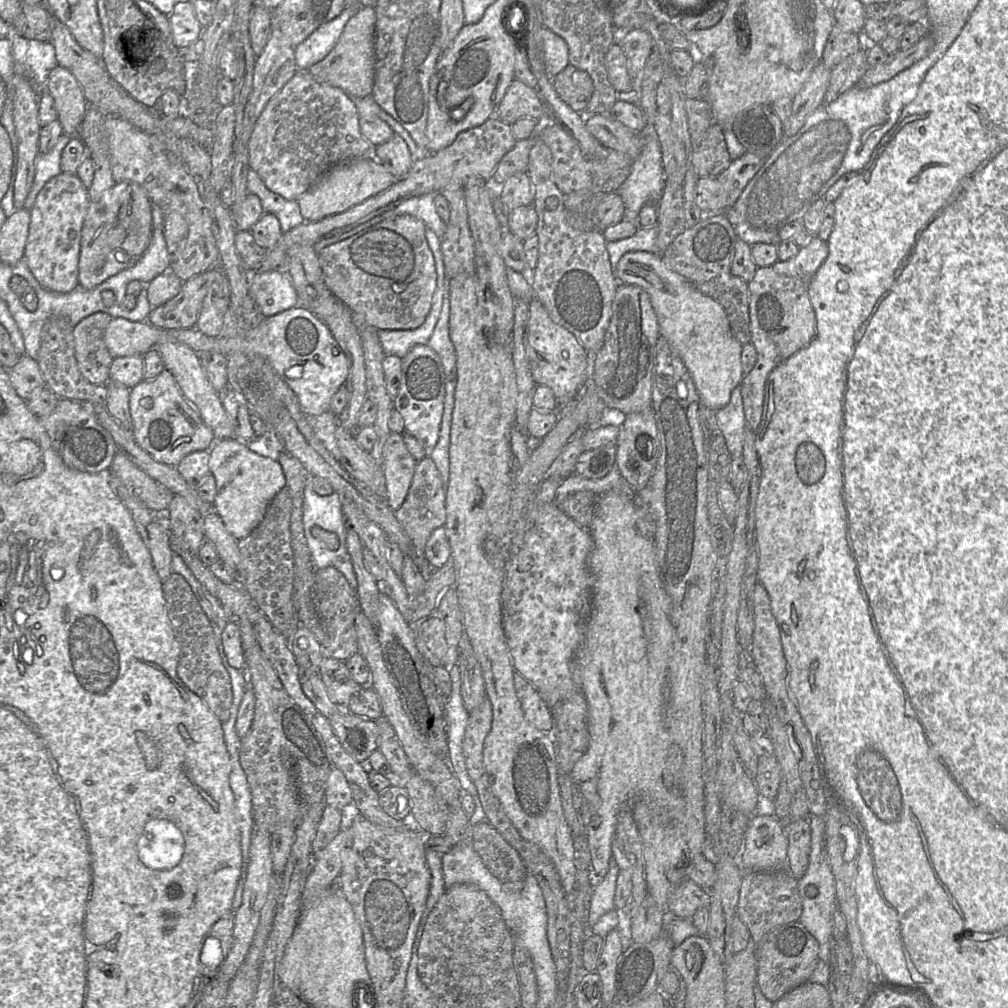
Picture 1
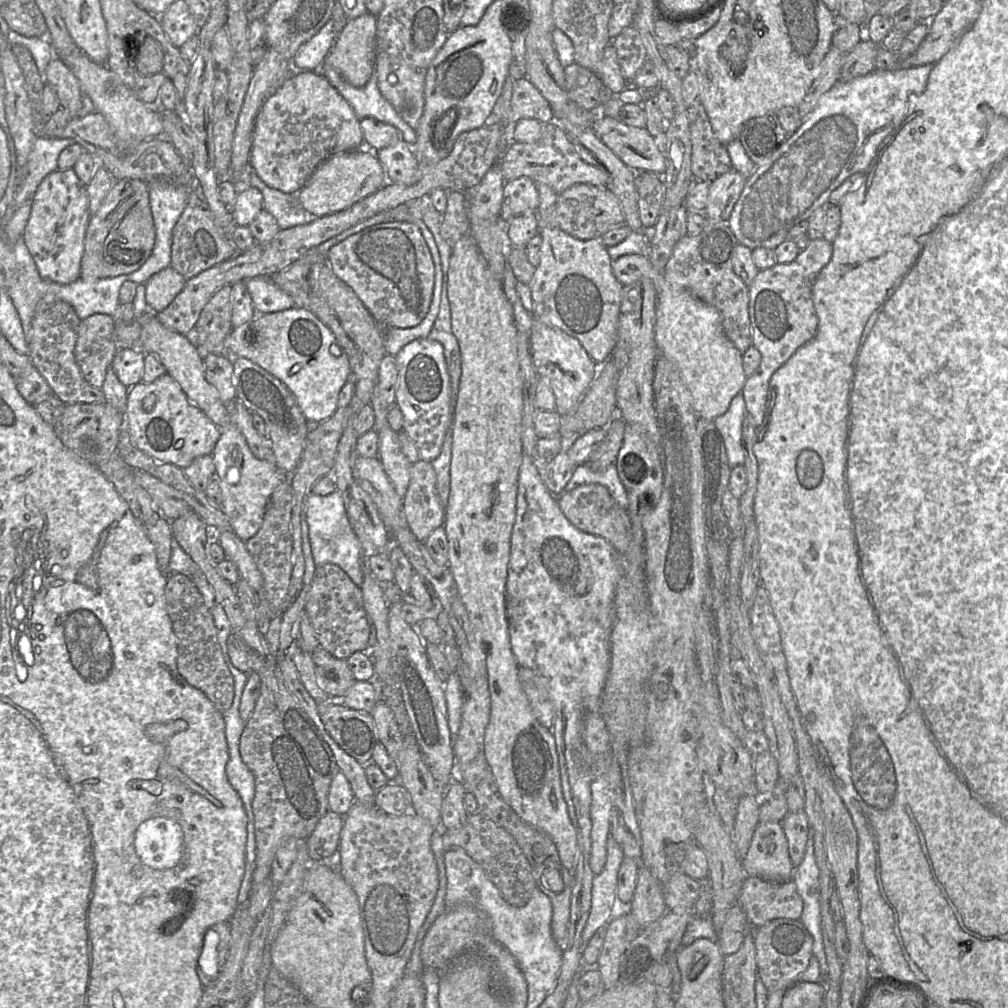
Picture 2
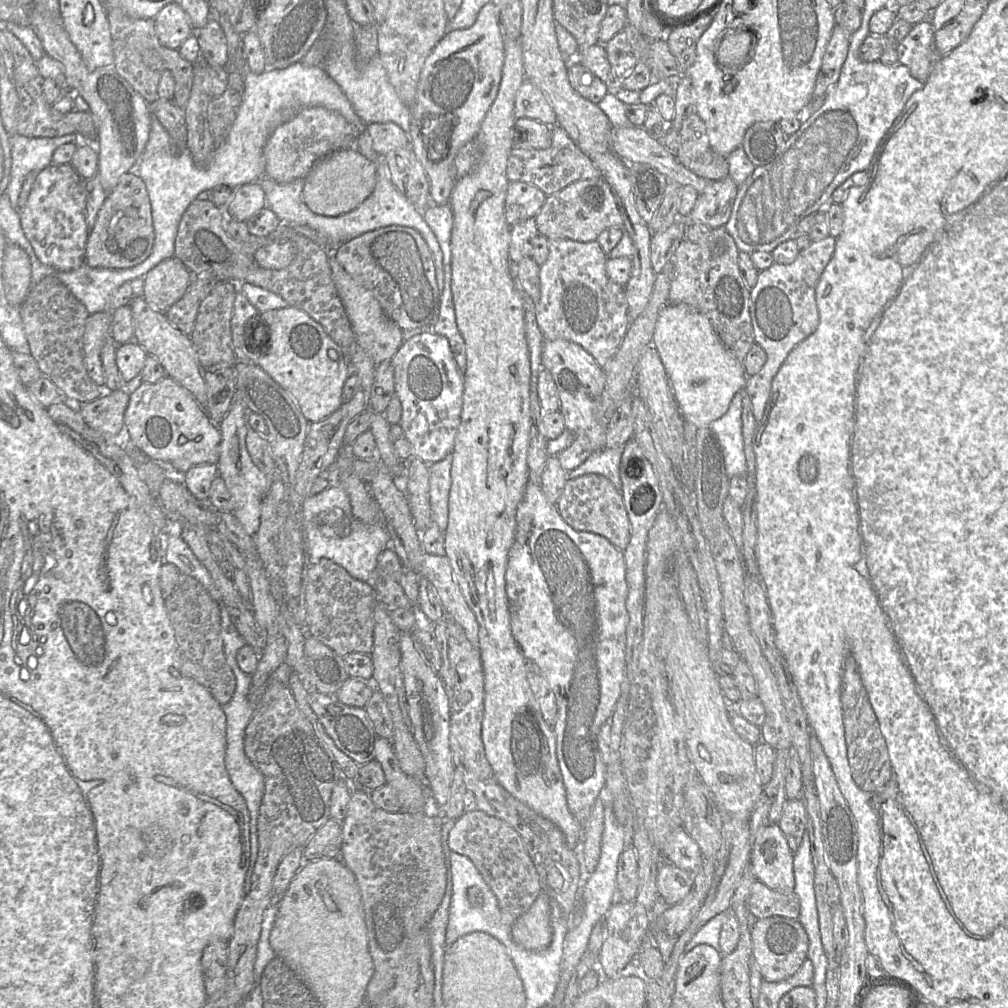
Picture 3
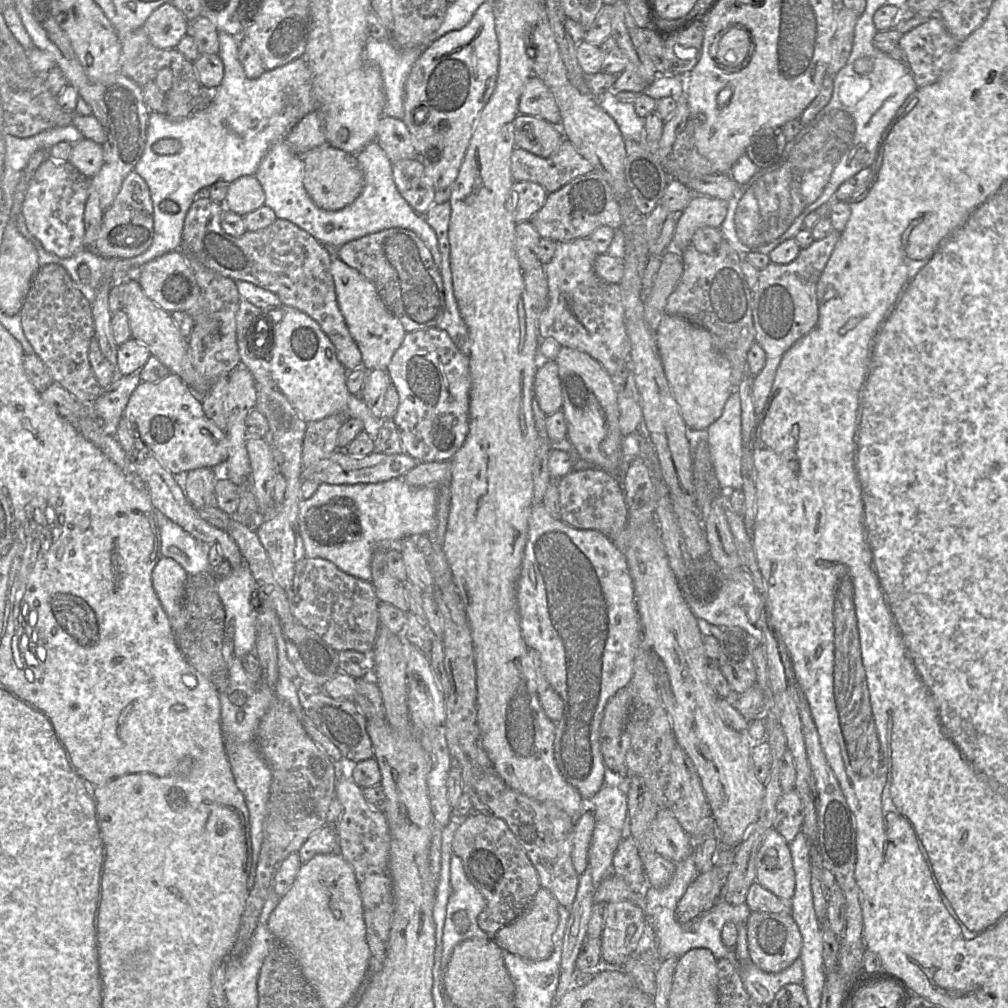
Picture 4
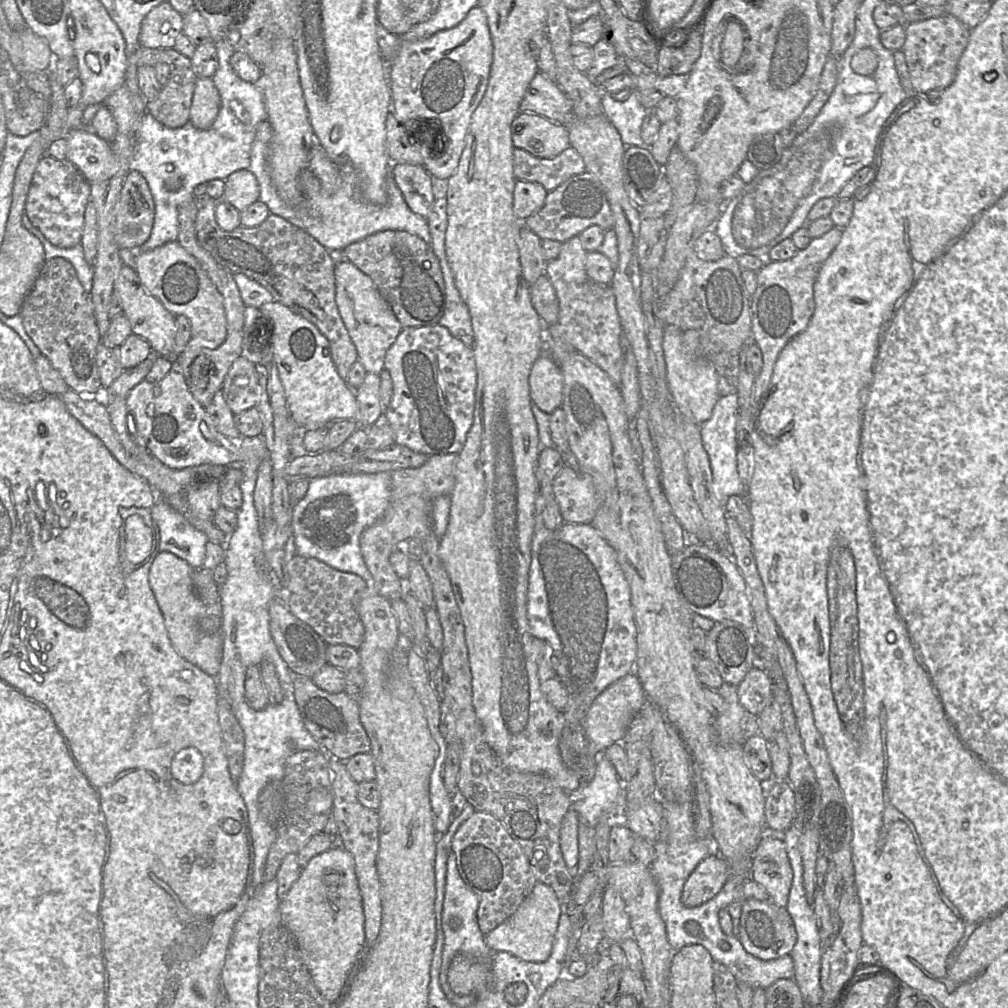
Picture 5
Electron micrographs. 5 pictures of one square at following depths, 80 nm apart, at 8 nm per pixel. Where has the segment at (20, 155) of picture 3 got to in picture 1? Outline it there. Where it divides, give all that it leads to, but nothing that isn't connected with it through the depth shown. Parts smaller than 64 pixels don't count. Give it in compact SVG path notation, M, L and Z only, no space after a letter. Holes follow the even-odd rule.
M61 134L54 147L45 154L38 154L35 163L35 176L29 194L24 202L24 209L30 211L36 197L43 186L53 177L60 174L61 153L66 144L74 136Z

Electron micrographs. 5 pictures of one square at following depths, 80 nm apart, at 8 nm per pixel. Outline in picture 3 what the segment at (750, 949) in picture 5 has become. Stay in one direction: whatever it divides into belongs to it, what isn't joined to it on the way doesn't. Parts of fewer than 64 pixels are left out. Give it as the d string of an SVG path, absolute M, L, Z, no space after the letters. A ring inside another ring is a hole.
M772 916L756 919L751 928L752 952L763 980L778 982L794 975L807 959L809 940L798 920Z

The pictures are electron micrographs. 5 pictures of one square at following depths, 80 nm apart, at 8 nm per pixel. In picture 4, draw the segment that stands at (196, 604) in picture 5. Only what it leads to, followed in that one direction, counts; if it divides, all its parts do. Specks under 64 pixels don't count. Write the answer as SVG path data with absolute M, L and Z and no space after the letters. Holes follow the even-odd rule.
M162 556L152 571L152 584L174 635L185 626L182 611L187 572L174 559Z

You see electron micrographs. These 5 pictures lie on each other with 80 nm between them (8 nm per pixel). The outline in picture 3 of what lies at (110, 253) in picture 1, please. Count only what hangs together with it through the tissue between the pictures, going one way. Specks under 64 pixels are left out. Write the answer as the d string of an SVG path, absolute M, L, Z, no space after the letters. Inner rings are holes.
M135 172L125 173L117 186L107 194L88 233L84 262L92 268L132 268L149 257L153 243L154 228L146 185Z

